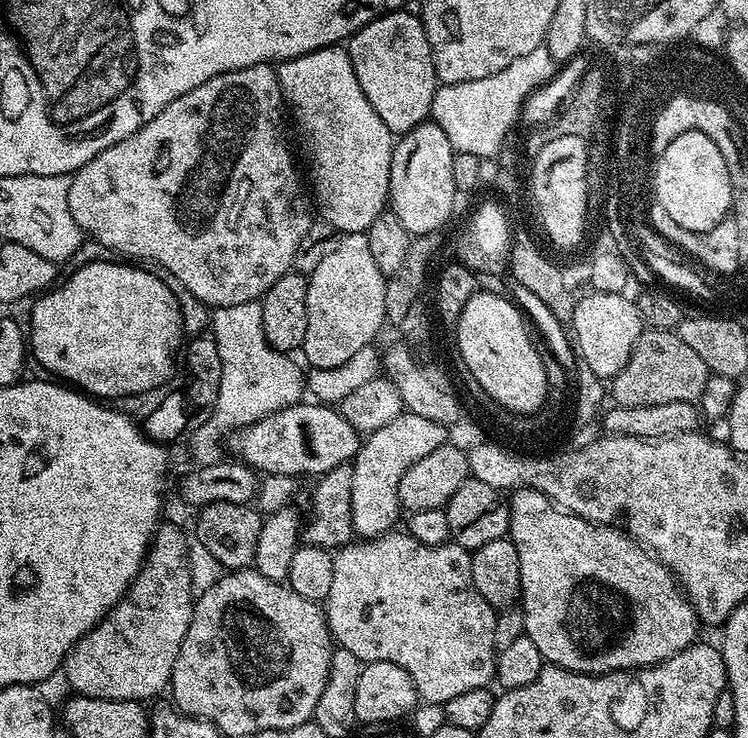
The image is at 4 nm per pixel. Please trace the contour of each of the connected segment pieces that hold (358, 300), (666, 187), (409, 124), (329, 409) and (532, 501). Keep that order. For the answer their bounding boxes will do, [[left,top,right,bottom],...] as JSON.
[[302,232,386,368],[651,133,732,232],[346,12,438,134],[232,402,362,478],[508,488,698,676]]

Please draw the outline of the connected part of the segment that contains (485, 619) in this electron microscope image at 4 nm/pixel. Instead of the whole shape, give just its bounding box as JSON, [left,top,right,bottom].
[326,530,498,706]

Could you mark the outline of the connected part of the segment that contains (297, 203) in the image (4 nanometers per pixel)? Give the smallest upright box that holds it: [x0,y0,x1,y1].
[70,64,314,309]

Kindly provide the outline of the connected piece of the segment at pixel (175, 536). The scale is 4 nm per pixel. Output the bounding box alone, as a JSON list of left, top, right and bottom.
[62,522,194,702]

